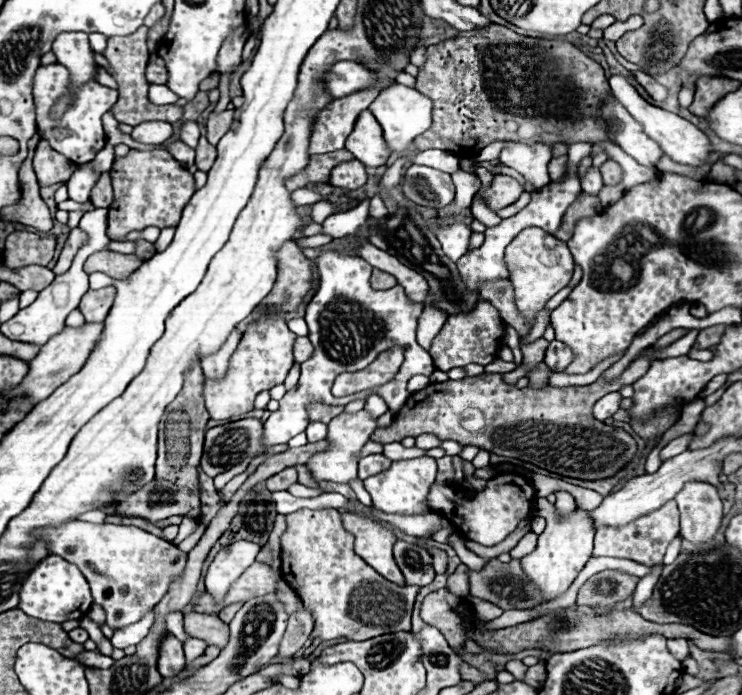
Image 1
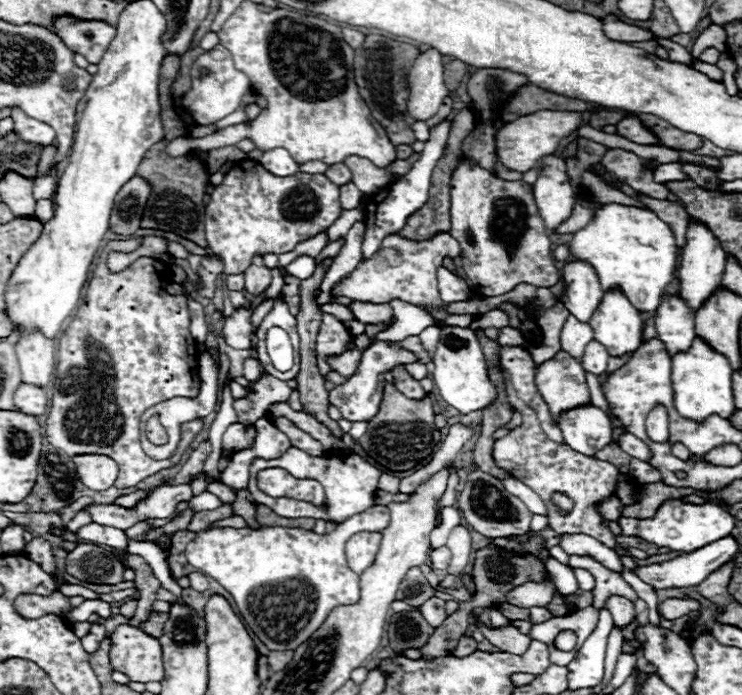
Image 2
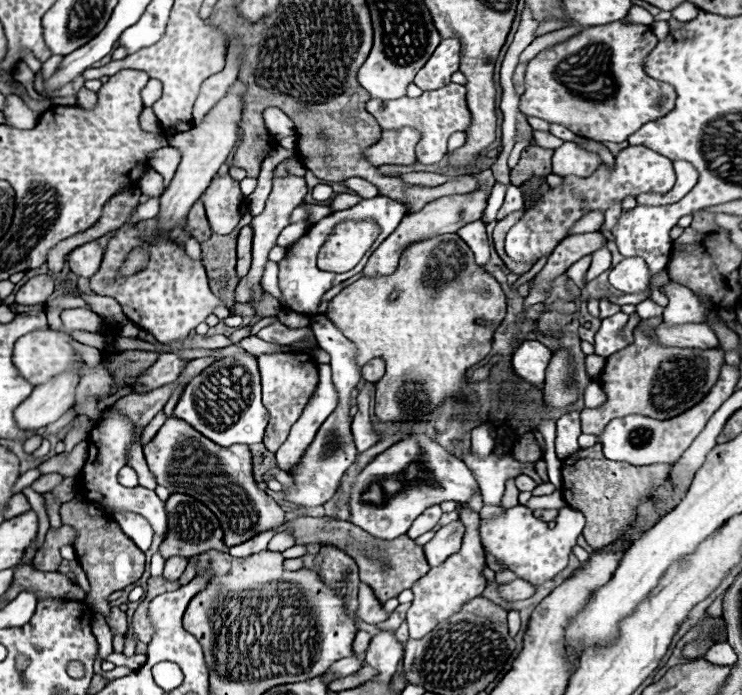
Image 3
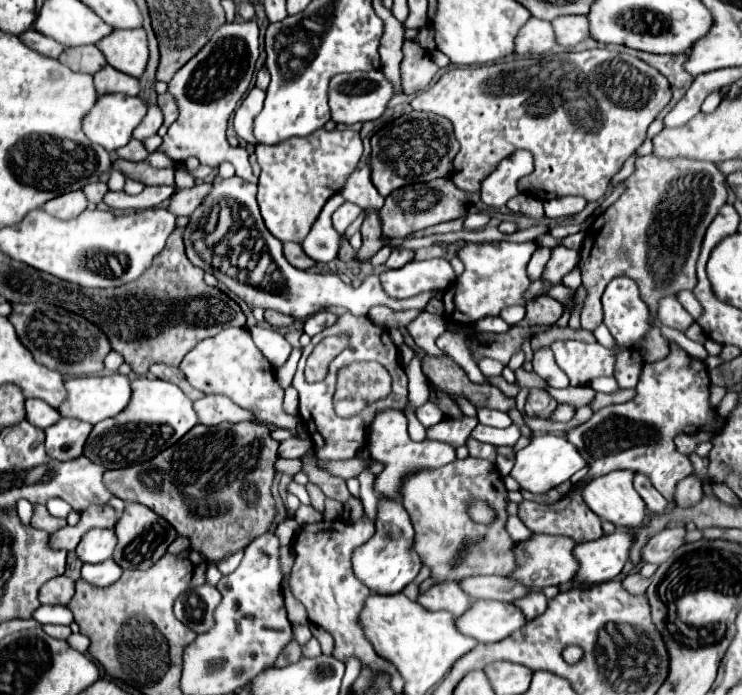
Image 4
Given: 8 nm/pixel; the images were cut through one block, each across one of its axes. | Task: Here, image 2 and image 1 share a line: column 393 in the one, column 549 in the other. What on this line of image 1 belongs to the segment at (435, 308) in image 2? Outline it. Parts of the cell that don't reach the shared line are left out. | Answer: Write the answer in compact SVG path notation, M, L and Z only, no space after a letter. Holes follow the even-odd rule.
M542 228L522 230L522 234L518 234L506 248L504 260L510 270L510 282L516 292L518 310L530 320L530 324L534 324L538 310L542 310L546 302L570 282L574 270L574 260L566 242L560 242L552 234L546 234Z

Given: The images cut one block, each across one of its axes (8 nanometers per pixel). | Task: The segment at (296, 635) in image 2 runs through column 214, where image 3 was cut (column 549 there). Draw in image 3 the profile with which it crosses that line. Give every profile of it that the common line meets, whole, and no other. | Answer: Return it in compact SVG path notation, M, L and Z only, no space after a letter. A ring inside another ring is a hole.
M514 506L490 520L480 518L478 530L482 546L488 554L504 562L504 566L512 570L518 578L538 588L568 566L568 556L572 554L572 548L576 546L576 538L582 534L582 528L584 528L582 514L578 514L578 510L570 510L570 506L558 510L554 528L548 528L546 522L534 518L532 510L524 506Z

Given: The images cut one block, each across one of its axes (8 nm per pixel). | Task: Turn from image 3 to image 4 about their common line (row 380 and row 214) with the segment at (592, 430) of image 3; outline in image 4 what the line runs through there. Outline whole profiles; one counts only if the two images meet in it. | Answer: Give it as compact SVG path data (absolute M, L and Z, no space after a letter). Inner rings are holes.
M650 154L636 160L636 170L626 180L626 186L626 192L586 230L578 266L588 294L580 320L584 330L594 332L602 322L600 298L608 282L616 276L634 278L640 298L650 310L650 334L634 348L640 350L644 362L656 362L670 352L660 328L654 326L658 302L666 298L666 294L678 294L680 290L692 290L696 286L696 258L706 228L720 206L726 204L726 176L712 162L692 158L662 160ZM618 250L626 250L626 254Z

